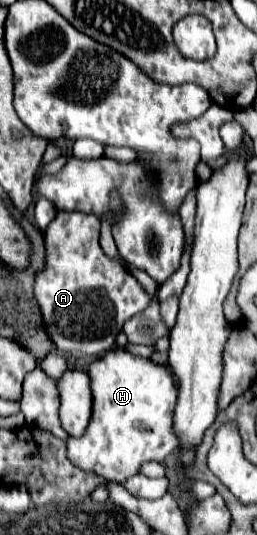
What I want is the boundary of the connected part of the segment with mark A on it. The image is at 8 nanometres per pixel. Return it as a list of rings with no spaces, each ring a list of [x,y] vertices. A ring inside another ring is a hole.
[[[57,212],[43,234],[47,268],[35,278],[35,298],[55,348],[69,354],[105,354],[115,346],[115,336],[123,330],[123,324],[143,312],[153,300],[129,270],[103,254],[99,246],[99,226],[95,216]]]

